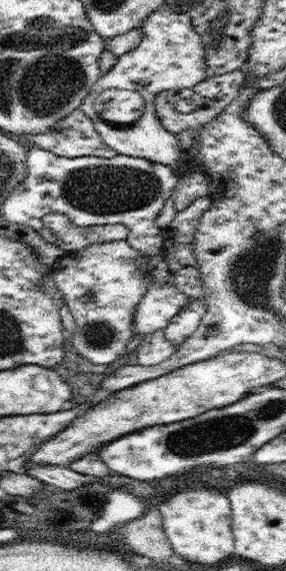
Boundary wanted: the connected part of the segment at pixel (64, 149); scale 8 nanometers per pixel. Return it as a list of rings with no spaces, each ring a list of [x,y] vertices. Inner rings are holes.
[[[80,108],[61,119],[49,132],[26,134],[35,146],[60,157],[96,156],[111,159],[119,153],[96,131],[94,122]]]

